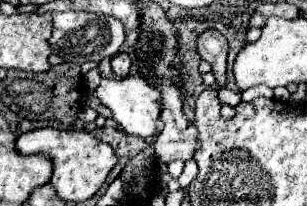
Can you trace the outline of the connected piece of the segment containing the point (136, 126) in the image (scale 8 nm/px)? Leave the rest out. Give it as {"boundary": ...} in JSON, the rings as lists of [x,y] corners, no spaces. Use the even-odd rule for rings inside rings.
{"boundary":[[[127,76],[123,80],[107,80],[103,78],[99,88],[95,90],[97,98],[113,112],[115,122],[133,136],[149,138],[157,134],[157,120],[161,116],[161,92],[153,86],[149,86],[141,76]]]}

